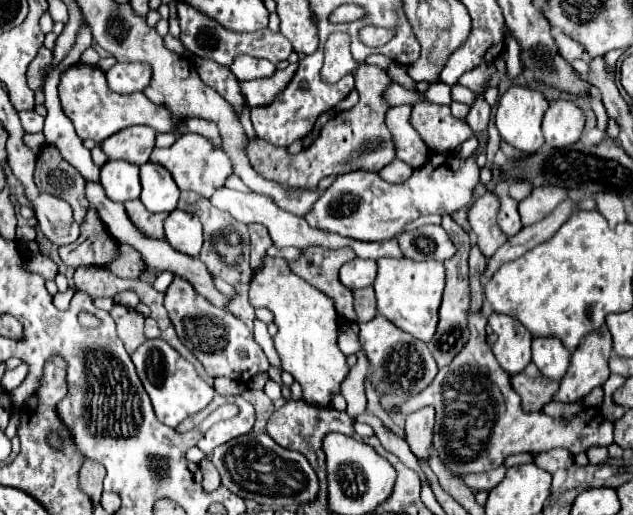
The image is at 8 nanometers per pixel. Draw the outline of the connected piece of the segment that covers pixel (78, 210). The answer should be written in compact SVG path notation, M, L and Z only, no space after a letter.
M45 145L37 155L35 183L41 191L63 197L73 207L75 221L83 223L89 209L89 201L85 197L85 179L61 157L55 145Z

